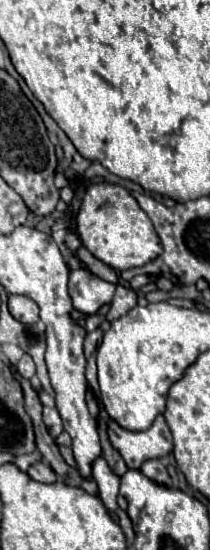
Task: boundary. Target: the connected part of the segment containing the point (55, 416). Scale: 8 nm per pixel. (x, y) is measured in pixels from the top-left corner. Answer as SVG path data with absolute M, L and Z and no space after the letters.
M48 406L44 408L44 424L46 424L46 428L48 428L48 432L50 432L52 438L60 436L60 432L62 432L62 420L60 420L60 414L58 414L56 408L48 408Z

